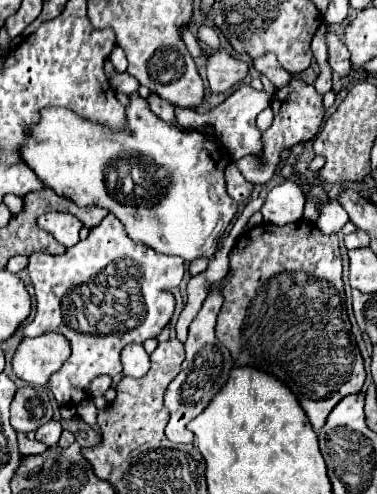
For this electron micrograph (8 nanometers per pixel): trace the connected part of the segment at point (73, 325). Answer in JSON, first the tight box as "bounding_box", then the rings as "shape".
{"bounding_box":[23,214,185,406],"shape":[[[107,214],[97,226],[89,230],[89,236],[85,240],[67,248],[65,254],[59,254],[59,256],[41,254],[41,252],[31,254],[29,274],[35,286],[37,312],[35,312],[35,318],[23,328],[23,336],[31,338],[35,334],[59,332],[69,340],[71,356],[49,378],[49,388],[61,406],[71,406],[71,404],[77,406],[85,398],[91,398],[91,390],[89,390],[91,380],[95,380],[101,374],[115,376],[121,372],[121,368],[117,368],[121,366],[119,354],[127,344],[155,338],[167,326],[175,310],[173,288],[181,284],[185,266],[179,256],[165,256],[147,248],[145,244],[133,242],[127,236],[123,224],[113,214]]]}

